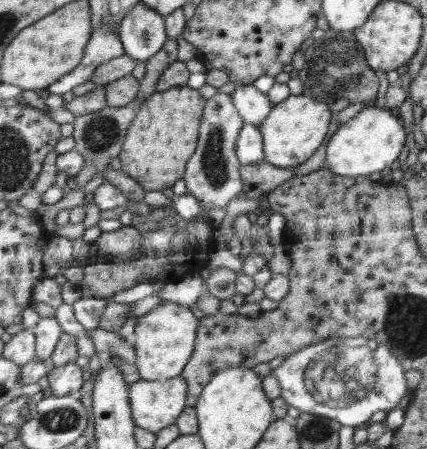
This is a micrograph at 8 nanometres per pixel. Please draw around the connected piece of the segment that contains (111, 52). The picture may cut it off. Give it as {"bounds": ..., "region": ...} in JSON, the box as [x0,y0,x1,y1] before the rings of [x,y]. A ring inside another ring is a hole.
{"bounds":[49,26,123,97],"region":[[[99,26],[97,34],[93,34],[93,42],[88,42],[87,53],[80,65],[71,74],[50,86],[49,93],[71,97],[71,92],[77,86],[85,84],[99,66],[123,54],[123,40],[117,32],[111,30],[111,26]]]}

